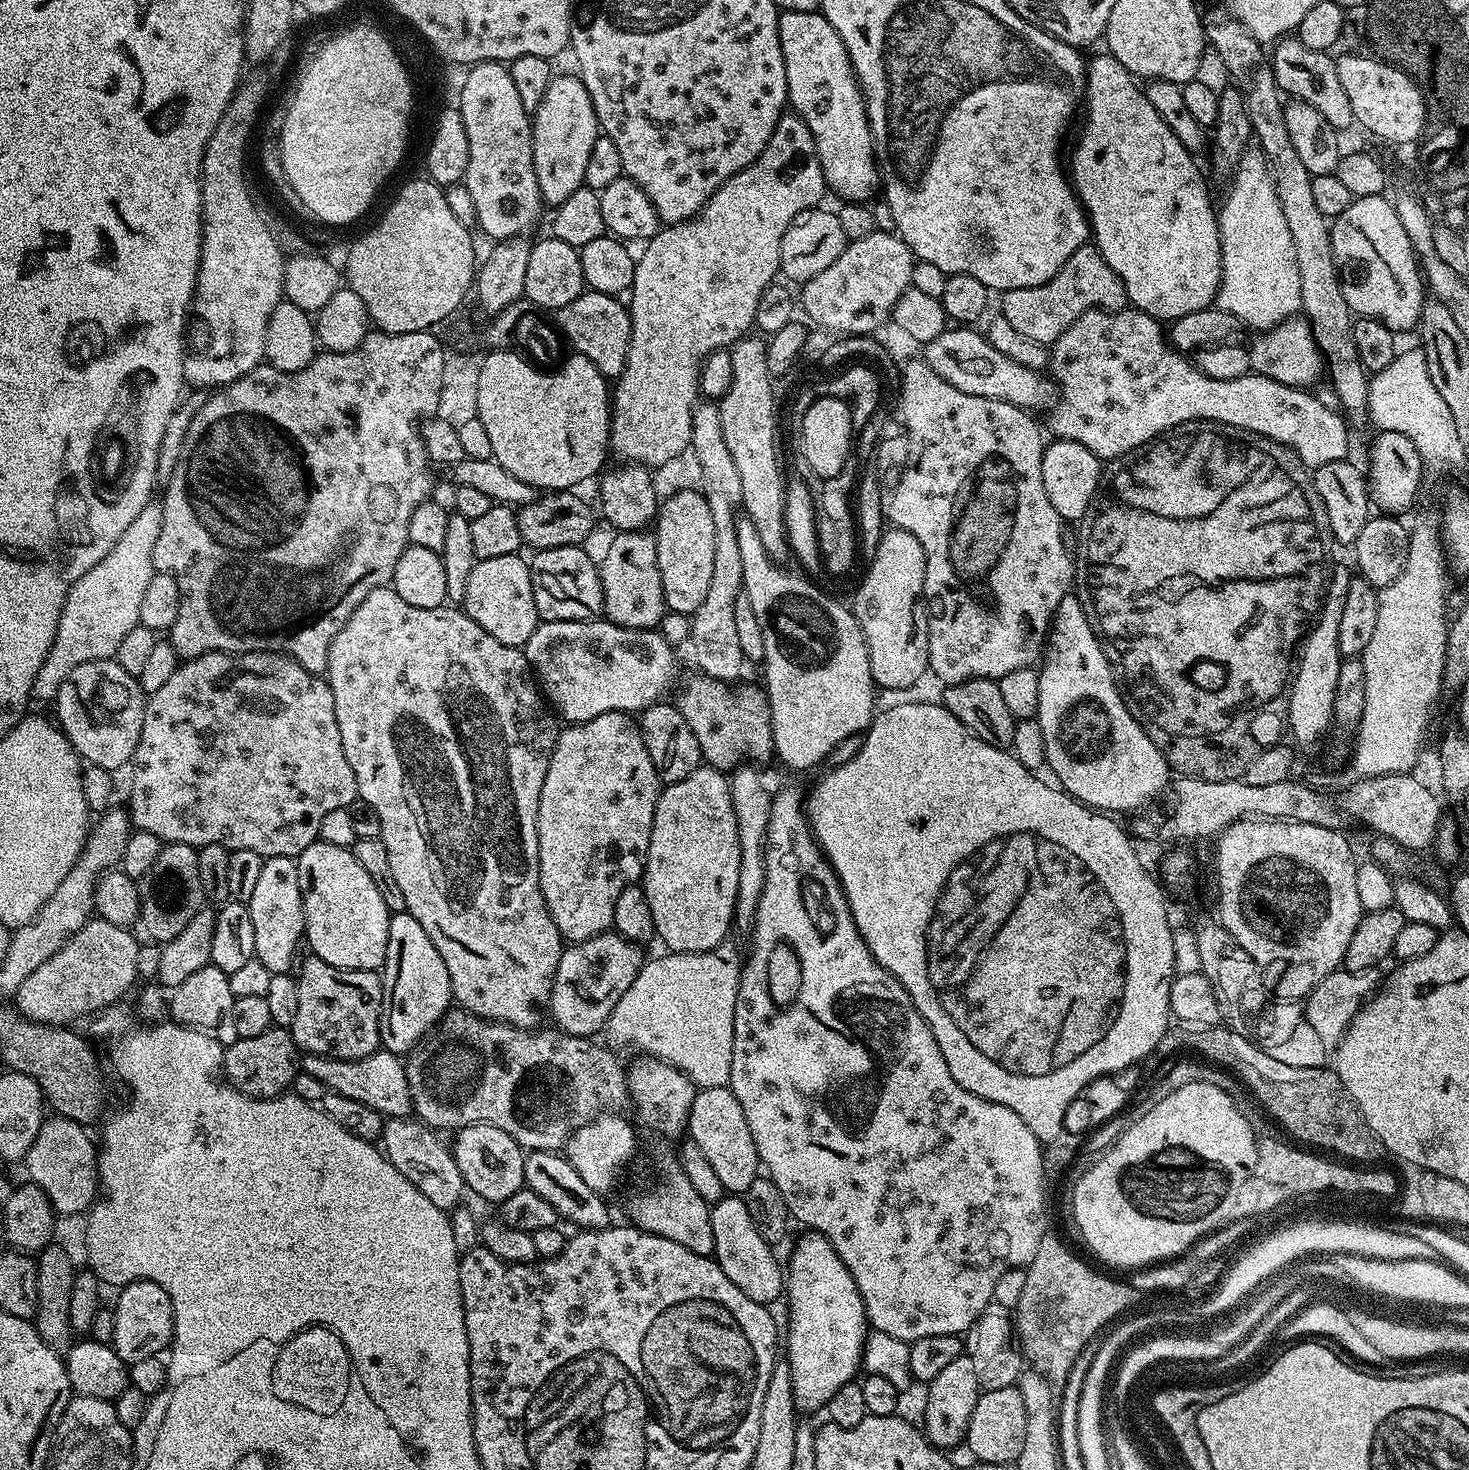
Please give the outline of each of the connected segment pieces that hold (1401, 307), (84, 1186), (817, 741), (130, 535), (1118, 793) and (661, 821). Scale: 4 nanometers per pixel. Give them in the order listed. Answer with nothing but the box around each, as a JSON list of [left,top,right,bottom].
[[1331,194,1426,334],[23,1115,98,1217],[736,519,878,768],[32,502,162,701],[1036,594,1170,814],[642,766,740,952]]

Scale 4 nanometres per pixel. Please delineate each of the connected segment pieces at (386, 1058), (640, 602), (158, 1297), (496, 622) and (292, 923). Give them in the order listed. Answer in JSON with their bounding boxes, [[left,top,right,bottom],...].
[[299,1050,413,1118],[599,531,666,629],[111,1280,174,1365],[463,555,542,646],[248,856,304,974]]

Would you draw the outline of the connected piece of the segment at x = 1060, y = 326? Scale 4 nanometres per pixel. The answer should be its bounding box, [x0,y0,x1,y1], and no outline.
[999,242,1129,346]

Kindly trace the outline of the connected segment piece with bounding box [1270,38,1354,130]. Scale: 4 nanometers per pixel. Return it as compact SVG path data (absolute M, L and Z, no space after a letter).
M1299 38L1281 39L1273 48L1276 49L1271 49L1270 59L1281 93L1314 106L1314 110L1318 110L1318 114L1322 114L1334 129L1353 127L1354 110L1350 110L1350 98L1346 98L1346 89L1342 82L1338 82L1336 61L1328 52L1310 50L1310 46L1302 46Z

